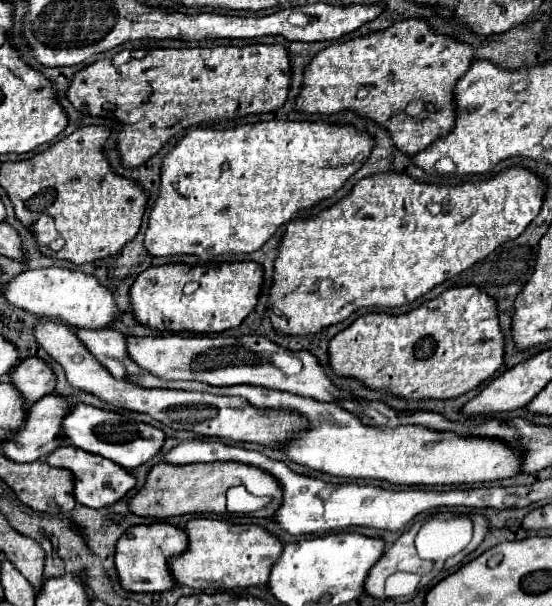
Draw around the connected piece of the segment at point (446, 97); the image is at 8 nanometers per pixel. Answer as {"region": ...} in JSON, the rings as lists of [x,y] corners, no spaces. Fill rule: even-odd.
{"region":[[[407,19],[393,23],[385,31],[375,31],[363,37],[355,37],[343,43],[329,45],[327,49],[319,51],[307,65],[303,75],[303,87],[295,99],[295,111],[299,113],[321,113],[321,115],[335,115],[339,111],[353,111],[363,119],[369,119],[389,131],[393,145],[403,155],[415,155],[429,147],[437,137],[443,137],[453,127],[453,87],[461,75],[467,73],[473,59],[473,47],[449,39],[445,35],[435,35],[427,21],[421,19]],[[421,99],[425,103],[423,111],[417,117],[409,117],[405,107]]]}

